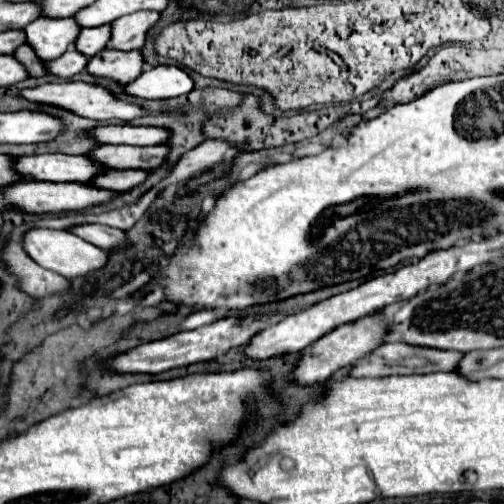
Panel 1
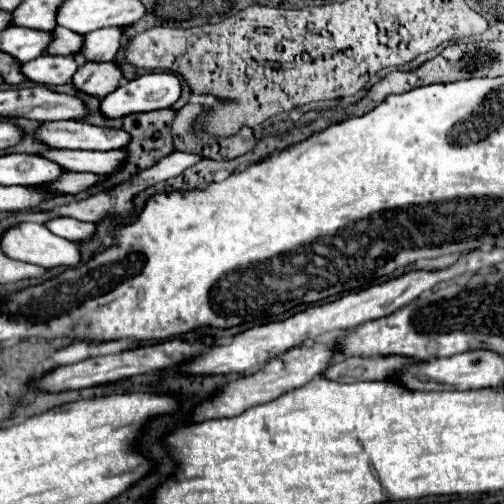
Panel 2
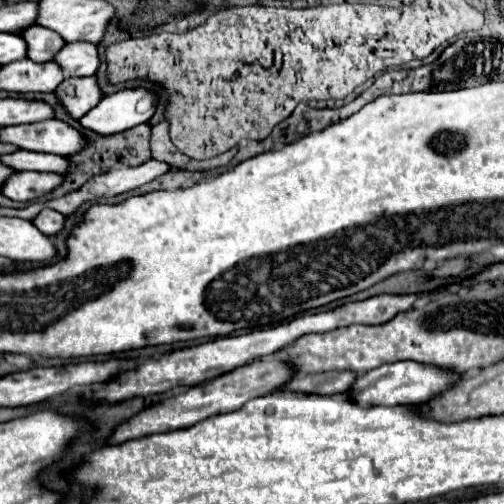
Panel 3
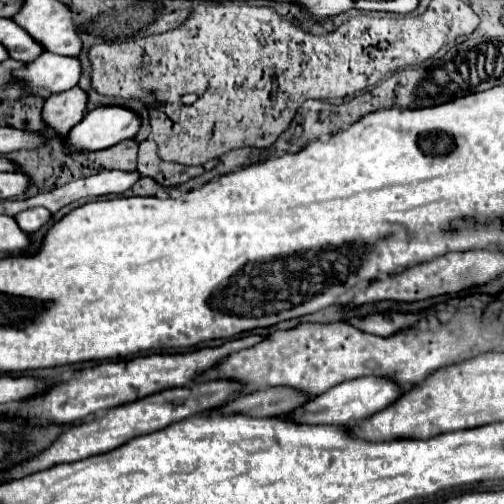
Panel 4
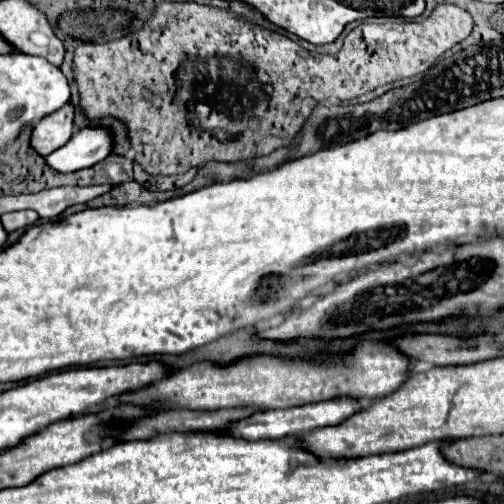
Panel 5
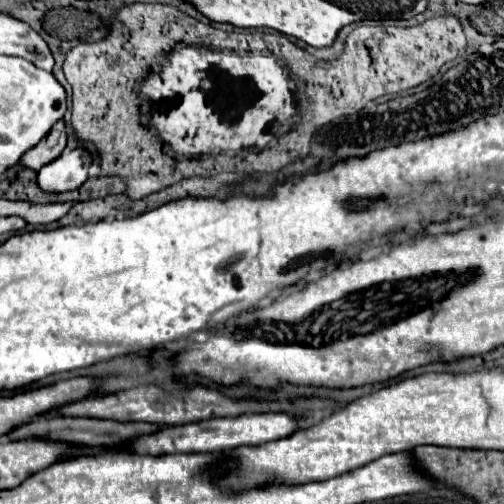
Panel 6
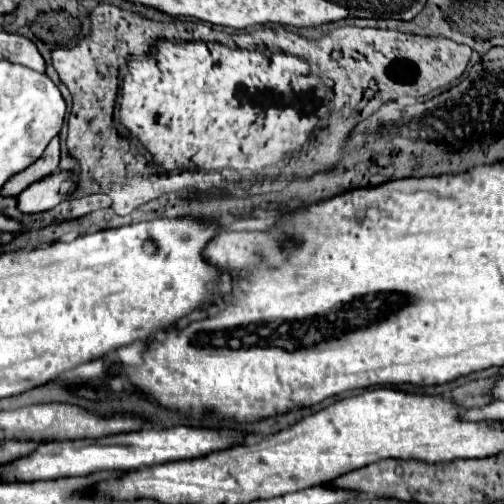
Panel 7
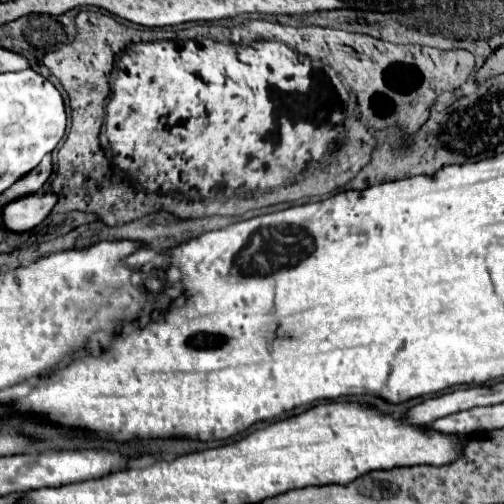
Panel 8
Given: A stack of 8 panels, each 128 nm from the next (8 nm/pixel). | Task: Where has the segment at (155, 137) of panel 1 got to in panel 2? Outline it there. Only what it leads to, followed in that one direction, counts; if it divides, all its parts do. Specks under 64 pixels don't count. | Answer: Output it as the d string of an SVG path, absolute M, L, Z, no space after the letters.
M80 120L46 122L38 130L38 138L52 148L72 150L114 150L126 148L132 140L122 128L100 128Z

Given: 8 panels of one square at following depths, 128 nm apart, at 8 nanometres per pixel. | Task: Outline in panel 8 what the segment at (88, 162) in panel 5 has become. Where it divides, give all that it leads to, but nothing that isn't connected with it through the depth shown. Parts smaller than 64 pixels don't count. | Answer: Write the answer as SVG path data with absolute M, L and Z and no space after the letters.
M34 192L12 200L2 210L2 224L8 230L24 232L38 226L54 208L58 196L54 192Z

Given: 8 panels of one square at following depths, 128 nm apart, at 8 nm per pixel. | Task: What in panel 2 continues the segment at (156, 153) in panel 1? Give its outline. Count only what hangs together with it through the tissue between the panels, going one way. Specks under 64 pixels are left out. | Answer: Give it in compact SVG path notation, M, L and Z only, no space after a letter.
M48 150L42 156L58 162L70 172L94 172L94 174L112 174L122 168L126 162L126 150L108 150L108 152L86 152L86 150Z

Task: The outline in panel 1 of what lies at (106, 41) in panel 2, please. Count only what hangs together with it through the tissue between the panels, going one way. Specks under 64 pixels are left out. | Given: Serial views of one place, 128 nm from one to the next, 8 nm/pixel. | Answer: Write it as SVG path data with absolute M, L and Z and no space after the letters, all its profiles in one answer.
M138 10L134 14L122 16L120 20L112 22L112 40L110 48L116 50L132 50L142 48L146 44L146 34L154 28L162 18L158 10Z

